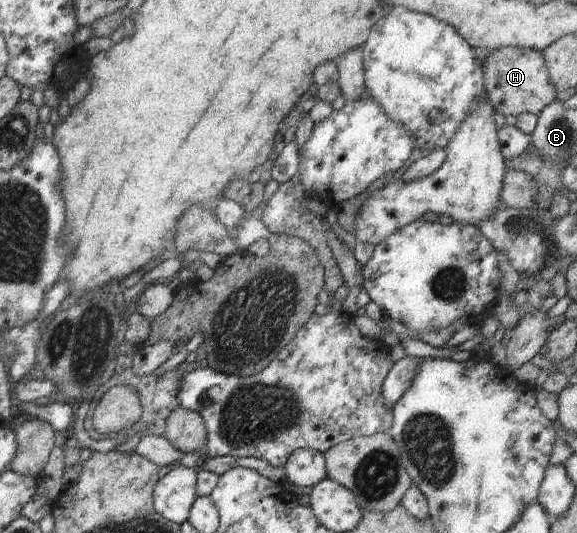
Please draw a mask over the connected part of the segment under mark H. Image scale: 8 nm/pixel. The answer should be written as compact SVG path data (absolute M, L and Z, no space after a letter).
M505 47L491 51L484 66L486 96L495 111L504 117L517 117L523 112L539 115L543 108L557 100L557 90L550 82L541 51L521 47Z

